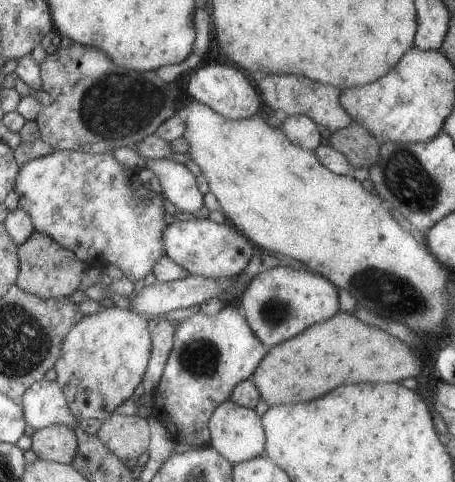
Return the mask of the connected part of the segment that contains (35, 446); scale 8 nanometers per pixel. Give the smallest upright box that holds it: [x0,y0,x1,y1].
[32,425,78,464]

